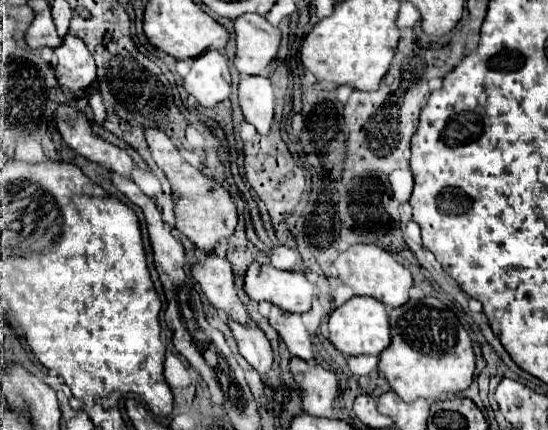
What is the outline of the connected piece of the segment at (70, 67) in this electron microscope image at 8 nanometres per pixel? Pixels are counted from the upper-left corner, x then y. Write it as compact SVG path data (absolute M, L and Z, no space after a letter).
M67 34L63 38L63 44L55 48L57 54L57 66L55 76L63 90L71 90L77 96L83 96L85 90L95 80L95 62L89 54L85 42L81 38Z

